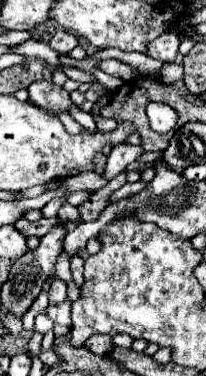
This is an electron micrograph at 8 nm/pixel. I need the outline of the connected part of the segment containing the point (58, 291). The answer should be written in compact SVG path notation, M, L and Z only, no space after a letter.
M56 279L52 285L50 285L50 291L48 291L48 299L50 299L50 305L58 305L58 303L64 303L68 299L68 287L64 281Z

